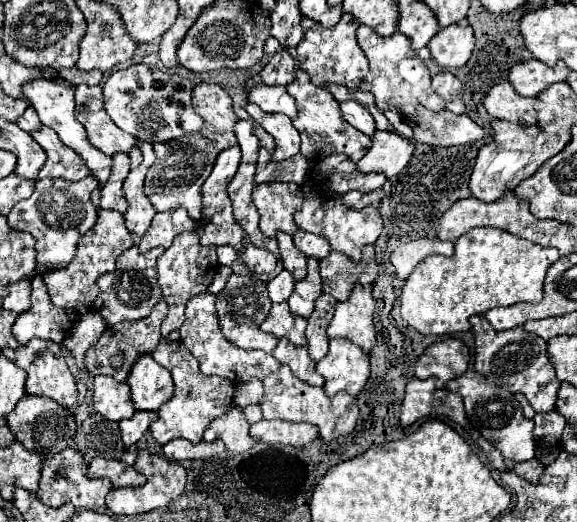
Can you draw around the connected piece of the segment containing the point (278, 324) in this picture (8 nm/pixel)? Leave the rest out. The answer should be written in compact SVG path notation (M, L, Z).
M287 303L273 305L267 319L261 323L261 331L273 333L275 337L287 337L295 345L307 345L305 327L307 327L307 319L293 315Z

